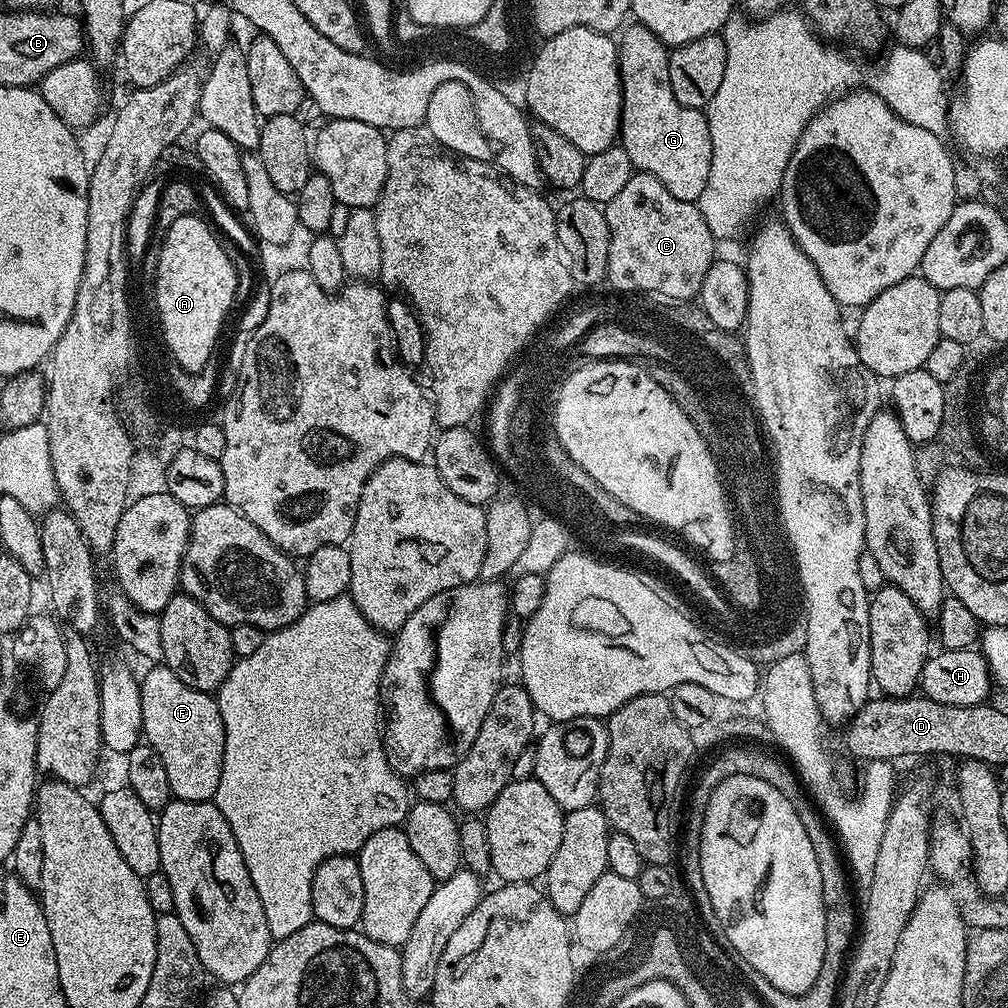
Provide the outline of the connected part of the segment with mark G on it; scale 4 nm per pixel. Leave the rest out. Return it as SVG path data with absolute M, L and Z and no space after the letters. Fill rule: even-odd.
M632 22L623 29L618 40L620 53L620 90L624 101L620 107L619 143L630 154L633 169L638 172L649 172L674 198L693 202L699 201L702 190L706 190L706 178L710 178L710 126L708 117L699 108L682 106L670 90L670 66L668 65L669 47L658 39L646 26Z

